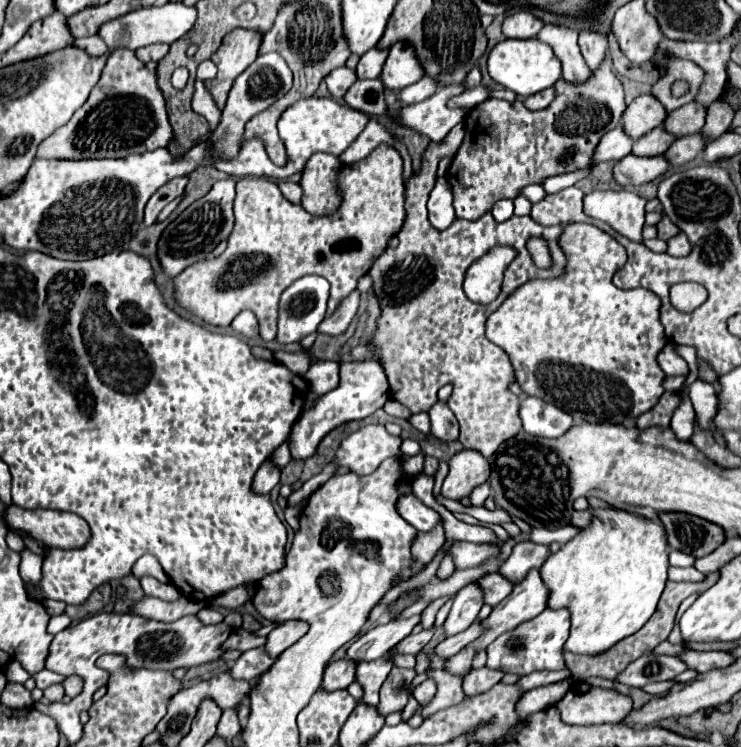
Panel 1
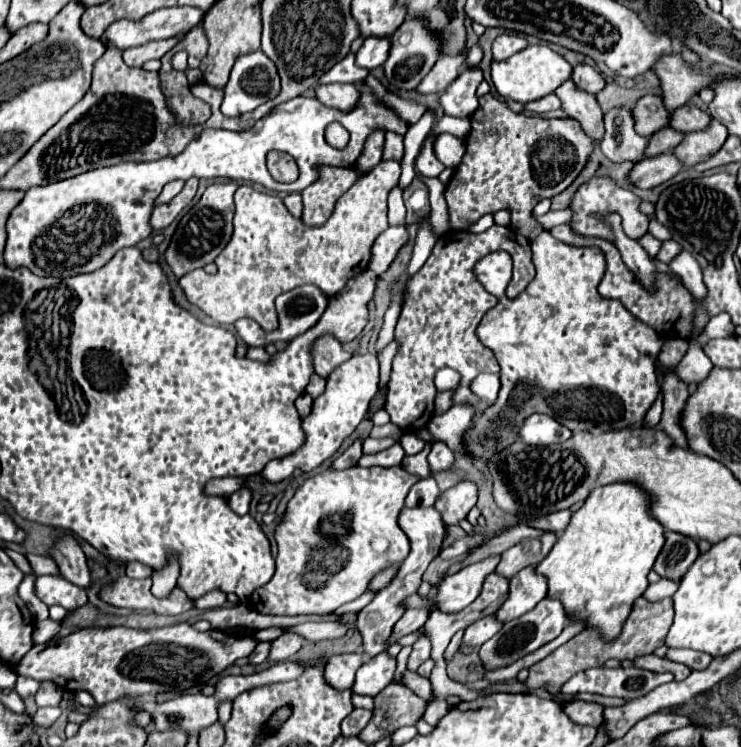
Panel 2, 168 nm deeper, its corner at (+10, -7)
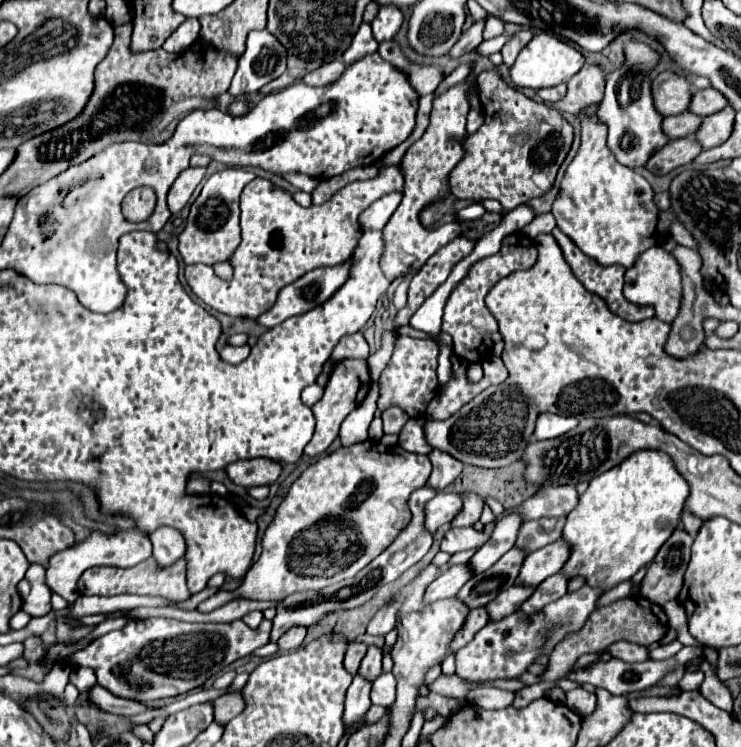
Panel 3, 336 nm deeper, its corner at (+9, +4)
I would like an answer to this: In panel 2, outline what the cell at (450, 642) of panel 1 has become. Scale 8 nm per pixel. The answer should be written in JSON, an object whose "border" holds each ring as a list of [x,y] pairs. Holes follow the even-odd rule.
{"border":[[[488,615],[484,619],[480,619],[478,623],[470,625],[466,631],[464,631],[464,639],[462,643],[464,645],[470,645],[474,649],[478,649],[482,643],[486,643],[490,637],[494,637],[500,629],[502,629],[504,623],[500,623],[494,615]]]}

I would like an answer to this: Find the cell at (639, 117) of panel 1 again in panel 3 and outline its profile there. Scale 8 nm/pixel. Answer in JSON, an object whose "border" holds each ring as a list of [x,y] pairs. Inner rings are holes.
{"border":[[[673,72],[659,74],[653,84],[653,102],[661,116],[673,116],[687,110],[691,100],[691,84]]]}

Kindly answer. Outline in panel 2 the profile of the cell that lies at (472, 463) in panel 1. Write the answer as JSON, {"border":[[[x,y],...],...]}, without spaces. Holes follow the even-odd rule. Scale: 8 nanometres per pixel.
{"border":[[[466,481],[444,491],[434,507],[442,513],[446,525],[458,525],[462,519],[466,519],[468,511],[474,505],[476,505],[476,487],[470,481]]]}

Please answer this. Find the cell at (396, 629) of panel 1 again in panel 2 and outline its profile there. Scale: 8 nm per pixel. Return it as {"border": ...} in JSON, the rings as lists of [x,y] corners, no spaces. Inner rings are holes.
{"border":[[[434,603],[432,607],[406,609],[404,615],[402,615],[402,617],[398,619],[398,623],[394,625],[394,635],[390,637],[390,643],[394,643],[396,639],[400,639],[400,637],[404,637],[404,635],[408,635],[408,633],[414,633],[414,631],[422,629],[424,623],[426,623],[426,619],[428,619],[428,615],[430,615],[430,611],[432,611],[434,607],[438,607],[438,603]]]}

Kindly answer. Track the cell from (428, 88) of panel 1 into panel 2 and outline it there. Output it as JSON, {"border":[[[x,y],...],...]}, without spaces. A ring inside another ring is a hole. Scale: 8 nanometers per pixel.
{"border":[[[466,49],[458,55],[444,55],[418,85],[418,93],[442,93],[460,75],[466,61]]]}

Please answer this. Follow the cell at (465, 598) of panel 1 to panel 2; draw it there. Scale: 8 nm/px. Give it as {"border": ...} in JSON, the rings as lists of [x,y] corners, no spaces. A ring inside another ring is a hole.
{"border":[[[490,555],[484,561],[468,565],[458,573],[446,577],[438,587],[438,597],[436,597],[438,607],[446,613],[462,611],[462,607],[470,605],[478,597],[478,591],[482,589],[486,575],[494,573],[498,563],[500,555]]]}

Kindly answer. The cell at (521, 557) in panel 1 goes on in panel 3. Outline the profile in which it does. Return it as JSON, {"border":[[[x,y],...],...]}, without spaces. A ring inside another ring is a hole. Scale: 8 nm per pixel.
{"border":[[[539,518],[539,520],[523,522],[523,526],[519,528],[515,546],[519,546],[523,552],[531,554],[531,552],[559,540],[563,526],[565,526],[565,518]]]}

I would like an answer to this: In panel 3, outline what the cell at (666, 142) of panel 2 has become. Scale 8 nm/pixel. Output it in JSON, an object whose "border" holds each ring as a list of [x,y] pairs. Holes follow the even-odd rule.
{"border":[[[683,112],[683,114],[677,114],[677,116],[667,116],[667,118],[663,118],[663,132],[671,140],[685,138],[685,136],[695,134],[695,130],[699,128],[701,120],[703,118],[693,114],[693,112]]]}

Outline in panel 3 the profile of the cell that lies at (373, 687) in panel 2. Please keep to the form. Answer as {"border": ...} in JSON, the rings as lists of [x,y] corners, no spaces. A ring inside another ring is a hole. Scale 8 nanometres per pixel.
{"border":[[[355,676],[349,690],[347,690],[347,700],[345,700],[345,726],[361,722],[367,708],[371,706],[369,700],[369,692],[371,692],[371,682],[363,680],[363,676]]]}

